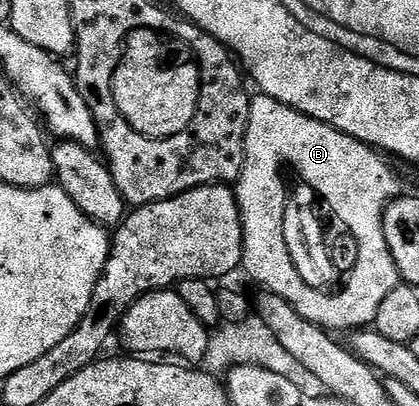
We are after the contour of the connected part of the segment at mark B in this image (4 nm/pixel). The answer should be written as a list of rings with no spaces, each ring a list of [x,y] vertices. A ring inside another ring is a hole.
[[[259,92],[252,97],[249,108],[249,124],[245,136],[245,164],[241,168],[241,176],[234,183],[235,198],[239,201],[239,215],[243,221],[243,264],[242,269],[268,294],[281,296],[281,300],[289,300],[293,308],[305,320],[317,324],[322,330],[354,332],[370,327],[377,316],[377,308],[381,308],[381,300],[393,292],[393,288],[401,285],[399,269],[393,260],[393,252],[389,252],[389,244],[385,244],[383,231],[383,209],[394,198],[400,197],[399,178],[395,170],[374,146],[367,146],[353,136],[341,132],[324,122],[313,120],[277,100],[273,96]],[[283,166],[292,166],[300,175],[302,182],[309,184],[320,199],[327,201],[327,206],[335,210],[339,218],[347,225],[349,233],[355,237],[355,246],[359,249],[359,259],[355,262],[355,271],[344,290],[334,292],[315,290],[305,280],[301,280],[301,272],[293,264],[293,256],[289,256],[287,233],[285,232],[285,208],[287,207],[288,183],[283,183]]]

